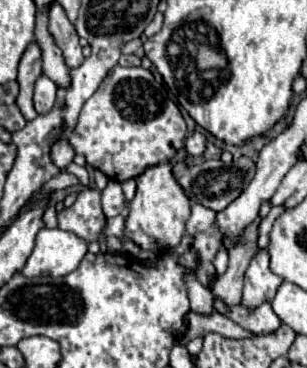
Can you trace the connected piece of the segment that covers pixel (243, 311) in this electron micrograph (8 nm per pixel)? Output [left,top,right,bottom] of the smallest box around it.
[213,298,281,334]

